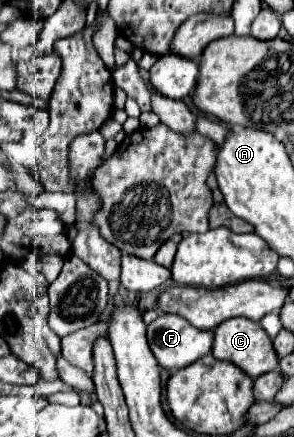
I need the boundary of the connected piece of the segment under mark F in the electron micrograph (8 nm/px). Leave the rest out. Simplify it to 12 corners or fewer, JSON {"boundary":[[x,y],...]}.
{"boundary":[[161,314],[147,326],[159,366],[174,372],[211,352],[213,332]]}

